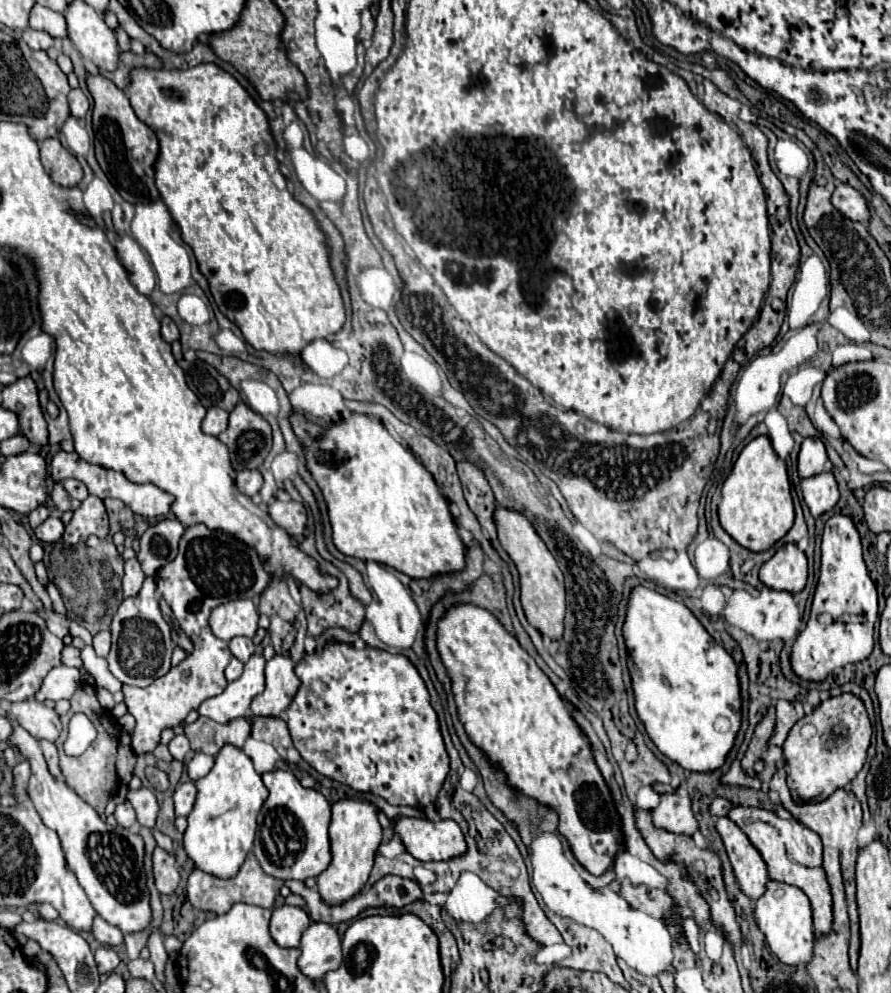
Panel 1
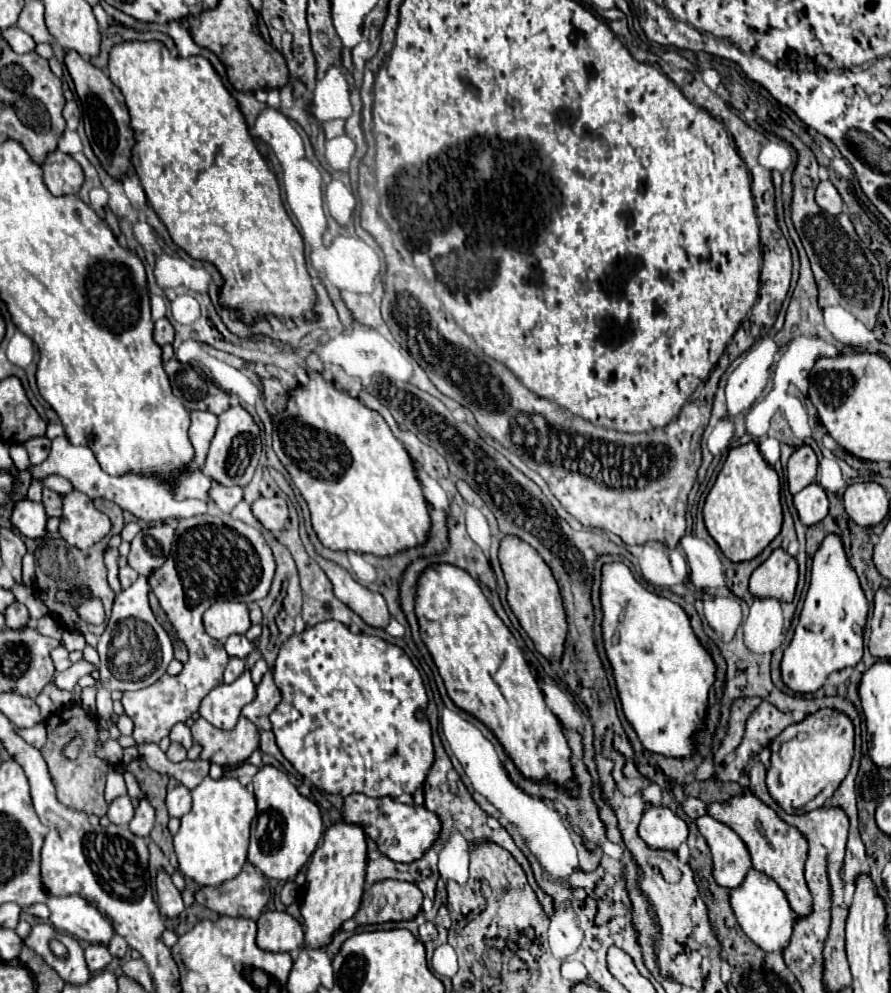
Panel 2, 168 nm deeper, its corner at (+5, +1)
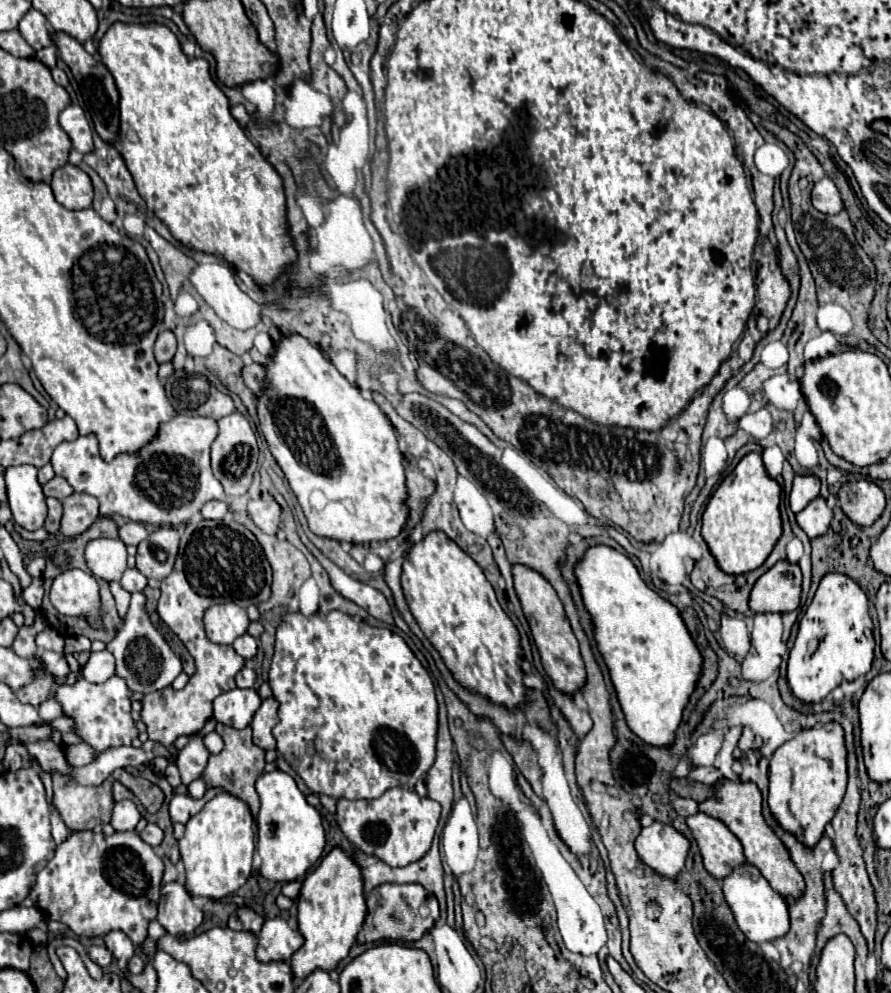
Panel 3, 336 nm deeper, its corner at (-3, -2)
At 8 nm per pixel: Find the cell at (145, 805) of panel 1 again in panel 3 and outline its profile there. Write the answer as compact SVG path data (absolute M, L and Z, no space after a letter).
M148 824L142 832L140 832L140 838L146 842L146 844L150 844L150 846L158 846L160 842L162 842L162 838L164 838L164 832L162 832L162 828L158 826L158 824Z

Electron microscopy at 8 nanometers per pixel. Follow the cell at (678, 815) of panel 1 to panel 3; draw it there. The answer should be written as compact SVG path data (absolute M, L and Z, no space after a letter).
M652 822L636 838L636 852L652 870L676 878L690 850L690 840L670 824Z

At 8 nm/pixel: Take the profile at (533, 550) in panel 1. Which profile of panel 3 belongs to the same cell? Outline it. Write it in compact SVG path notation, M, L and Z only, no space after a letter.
M514 564L512 568L514 572L514 588L516 594L520 598L524 616L530 624L534 642L540 650L542 656L542 666L546 670L546 674L554 680L554 686L566 694L572 694L576 690L580 690L586 682L586 670L584 670L584 662L580 656L580 648L578 648L578 640L570 628L570 622L566 618L564 606L556 594L556 590L552 588L552 584L536 570L532 570L530 566L524 564Z

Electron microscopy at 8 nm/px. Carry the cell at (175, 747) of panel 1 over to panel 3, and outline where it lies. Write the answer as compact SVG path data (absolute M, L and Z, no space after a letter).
M196 736L194 740L190 740L182 750L180 750L180 756L178 756L178 770L180 770L180 776L182 776L182 782L184 784L190 784L192 780L196 780L202 772L204 772L204 766L208 762L208 750L204 748L202 744L202 738Z

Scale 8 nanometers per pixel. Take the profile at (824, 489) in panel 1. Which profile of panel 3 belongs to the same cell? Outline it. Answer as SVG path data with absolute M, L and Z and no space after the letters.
M818 496L804 510L800 510L796 514L796 522L808 534L808 538L816 538L816 536L822 536L824 532L828 532L830 522L832 522L832 510L826 504L826 500L822 496Z

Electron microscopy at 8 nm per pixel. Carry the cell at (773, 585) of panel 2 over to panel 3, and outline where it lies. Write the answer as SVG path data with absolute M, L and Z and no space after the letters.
M780 560L756 580L750 594L750 608L754 612L796 610L800 604L800 586L802 586L800 566Z

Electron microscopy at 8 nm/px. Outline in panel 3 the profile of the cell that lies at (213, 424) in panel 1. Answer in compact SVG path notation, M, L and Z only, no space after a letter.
M178 414L176 420L164 424L160 436L138 454L116 456L112 462L104 462L98 452L96 436L80 436L54 450L52 466L56 476L66 478L76 492L98 498L102 516L120 514L134 522L178 526L200 514L208 500L226 500L210 468L210 446L216 436L218 422L214 418Z

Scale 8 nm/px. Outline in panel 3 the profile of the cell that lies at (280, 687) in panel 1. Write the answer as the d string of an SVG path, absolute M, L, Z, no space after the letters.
M274 696L266 698L262 702L262 706L258 708L258 712L254 714L252 720L252 730L254 730L254 742L264 748L264 750L274 750L276 748L276 740L272 736L272 728L278 722L278 700Z

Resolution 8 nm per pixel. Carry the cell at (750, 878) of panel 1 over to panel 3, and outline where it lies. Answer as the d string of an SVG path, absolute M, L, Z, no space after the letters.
M698 812L696 816L688 816L686 822L702 852L704 868L716 880L724 880L736 868L746 864L746 856L740 840L726 828L724 822L704 812Z

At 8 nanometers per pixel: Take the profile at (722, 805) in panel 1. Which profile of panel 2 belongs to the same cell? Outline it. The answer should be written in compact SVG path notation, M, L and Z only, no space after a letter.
M688 797L684 803L682 803L682 809L684 813L690 817L690 819L698 819L702 815L706 815L706 803L696 799L696 797Z

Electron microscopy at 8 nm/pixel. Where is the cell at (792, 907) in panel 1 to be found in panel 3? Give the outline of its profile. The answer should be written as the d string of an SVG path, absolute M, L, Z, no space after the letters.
M744 864L736 868L728 878L722 880L722 890L728 906L734 912L734 918L740 926L740 930L746 934L748 940L762 944L762 942L772 942L776 938L782 938L790 930L790 914L788 914L788 904L786 900L772 890L768 880L760 874L760 870L752 864Z

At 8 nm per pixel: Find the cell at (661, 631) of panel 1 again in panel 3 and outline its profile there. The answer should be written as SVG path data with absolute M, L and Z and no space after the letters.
M608 546L590 548L576 576L630 730L656 748L672 746L704 664L680 610L646 586L626 554Z

